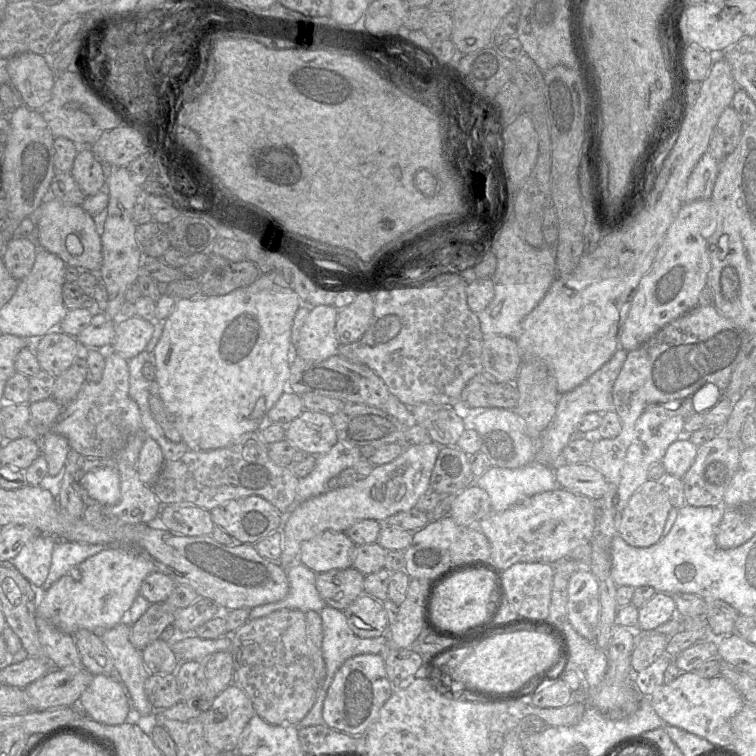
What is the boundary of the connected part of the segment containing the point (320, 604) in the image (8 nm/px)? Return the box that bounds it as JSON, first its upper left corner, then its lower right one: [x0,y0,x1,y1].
[249,562,326,620]

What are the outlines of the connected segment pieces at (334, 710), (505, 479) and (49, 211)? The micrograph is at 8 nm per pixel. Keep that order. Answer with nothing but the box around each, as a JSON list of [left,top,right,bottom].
[[323,654,393,735],[475,461,561,512],[38,195,103,271]]

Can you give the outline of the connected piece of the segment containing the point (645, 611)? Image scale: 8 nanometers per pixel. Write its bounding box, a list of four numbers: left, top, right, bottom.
[638,593,677,633]

